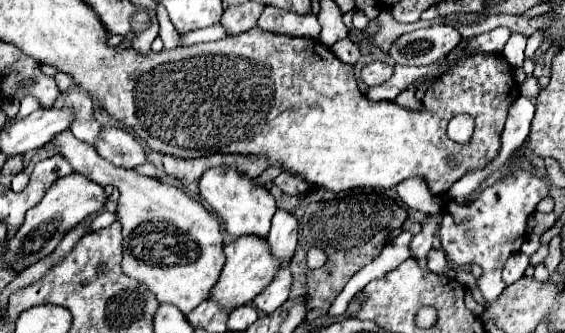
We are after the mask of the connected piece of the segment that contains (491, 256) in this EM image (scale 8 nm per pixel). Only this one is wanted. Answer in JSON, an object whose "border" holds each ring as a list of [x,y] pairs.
{"border":[[[517,168],[495,184],[483,188],[477,200],[467,206],[449,200],[441,220],[441,244],[447,254],[449,268],[465,268],[479,264],[483,274],[477,278],[477,288],[487,302],[495,300],[505,282],[501,280],[501,268],[511,254],[517,254],[527,236],[527,218],[535,212],[535,206],[547,196],[549,186],[529,170]]]}

